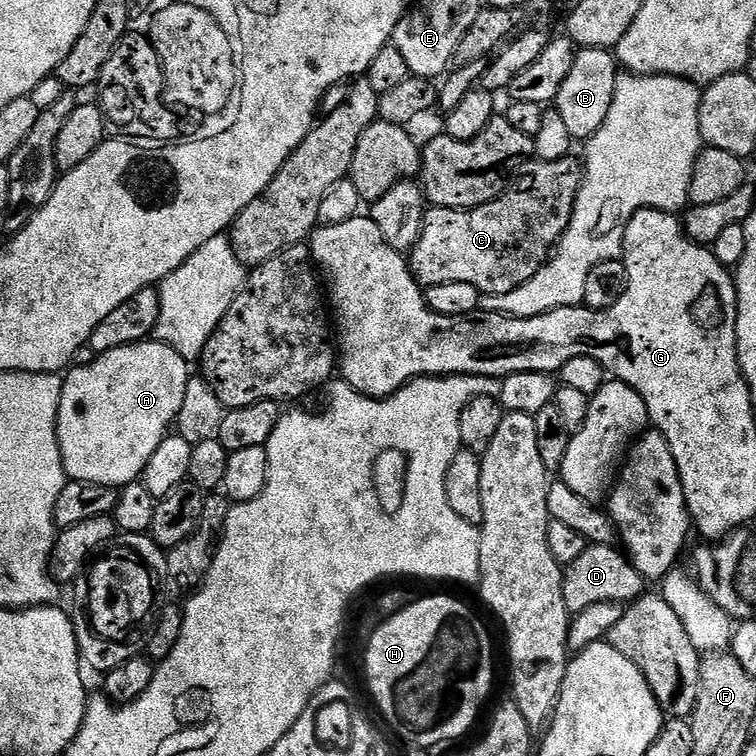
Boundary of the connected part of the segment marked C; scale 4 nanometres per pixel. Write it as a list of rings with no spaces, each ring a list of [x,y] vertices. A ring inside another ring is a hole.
[[[571,155],[563,156],[561,160],[554,162],[546,162],[545,160],[536,160],[527,165],[523,174],[517,175],[515,179],[509,183],[508,187],[500,193],[500,197],[496,200],[486,202],[477,208],[434,208],[429,207],[424,213],[424,225],[422,226],[422,234],[418,238],[418,242],[413,246],[410,255],[407,257],[408,266],[412,270],[412,276],[420,284],[421,288],[427,290],[434,286],[442,286],[442,282],[470,282],[470,286],[474,286],[484,296],[497,296],[498,294],[510,294],[510,290],[518,290],[518,286],[522,286],[526,282],[530,282],[530,278],[534,278],[534,274],[538,274],[538,270],[544,264],[547,264],[556,245],[560,243],[564,237],[564,231],[570,226],[572,215],[574,214],[574,202],[578,198],[578,190],[584,181],[584,166],[579,159],[572,160]]]

